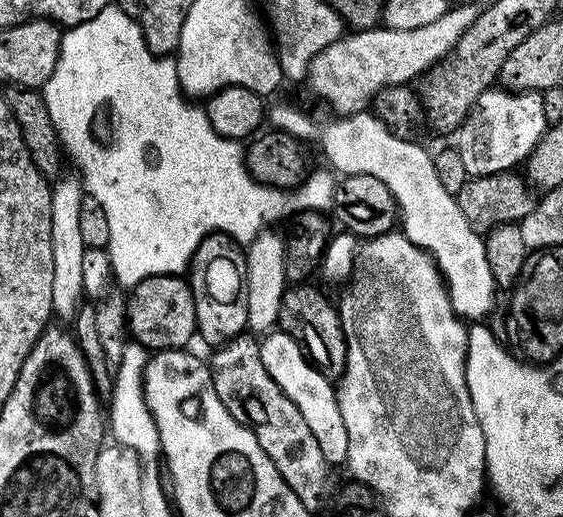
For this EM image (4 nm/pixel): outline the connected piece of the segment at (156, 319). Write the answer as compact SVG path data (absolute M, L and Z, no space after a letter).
M158 274L141 280L132 287L127 298L126 327L132 339L148 352L160 350L182 350L190 347L191 337L196 337L197 308L193 304L190 281L177 274Z

